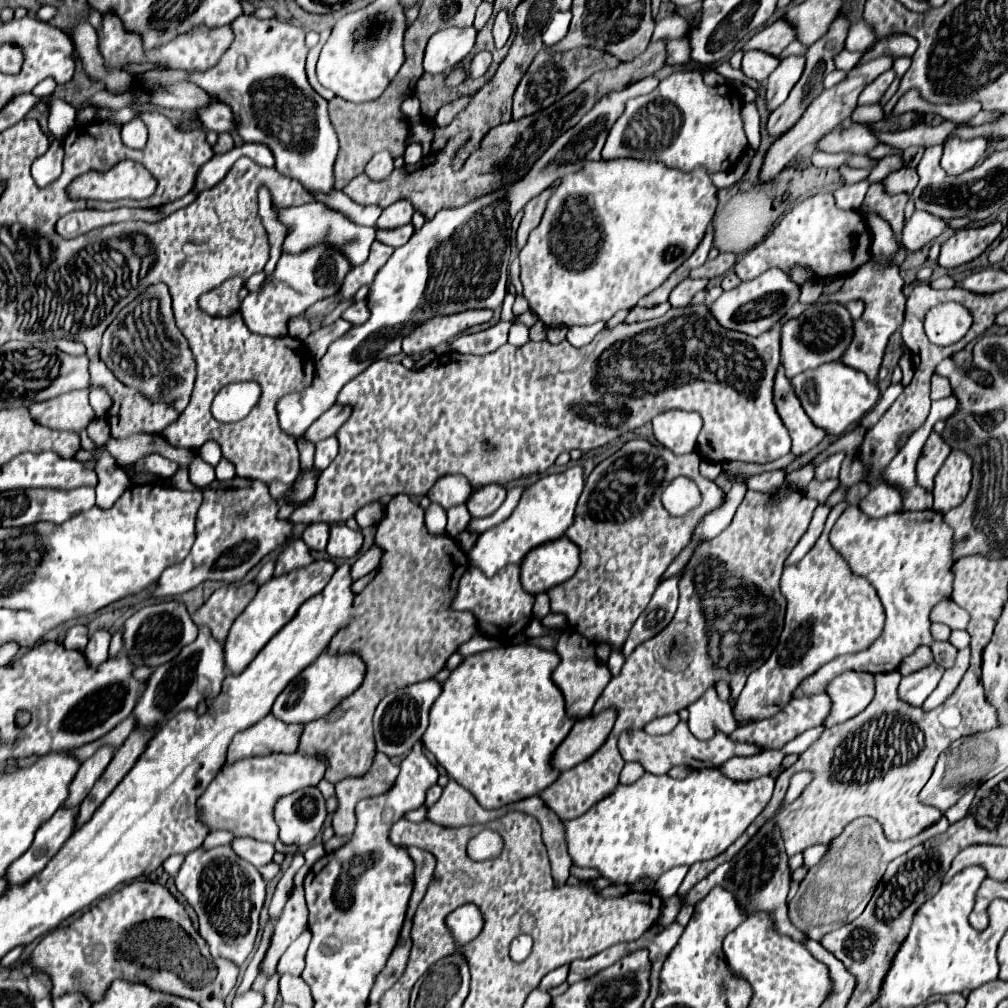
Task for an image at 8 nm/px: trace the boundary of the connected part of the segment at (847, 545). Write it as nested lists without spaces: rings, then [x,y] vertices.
[[[844,510],[830,532],[830,544],[848,562],[856,576],[864,576],[878,592],[884,610],[886,626],[876,644],[852,656],[840,656],[824,664],[818,672],[808,676],[792,694],[792,698],[826,692],[828,684],[846,670],[882,674],[894,672],[902,658],[926,644],[935,653],[937,664],[950,668],[958,650],[948,641],[935,642],[930,636],[930,610],[942,598],[952,594],[952,530],[944,524],[936,510],[896,512],[884,518],[870,518],[860,510]]]

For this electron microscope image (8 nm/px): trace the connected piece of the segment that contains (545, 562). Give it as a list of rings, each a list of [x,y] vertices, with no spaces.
[[[566,536],[544,542],[532,548],[520,564],[522,586],[532,594],[546,592],[548,588],[572,578],[578,564],[578,546]]]

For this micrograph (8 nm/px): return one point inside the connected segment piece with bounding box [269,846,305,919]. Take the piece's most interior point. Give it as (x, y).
(284, 887)

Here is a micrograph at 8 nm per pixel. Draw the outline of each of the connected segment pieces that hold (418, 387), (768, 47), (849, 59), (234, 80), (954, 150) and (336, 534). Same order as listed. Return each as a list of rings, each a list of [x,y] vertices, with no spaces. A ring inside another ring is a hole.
[[[688,304],[684,308],[670,308],[664,316],[654,318],[654,320],[644,320],[644,322],[634,322],[634,324],[618,324],[616,328],[604,328],[594,336],[594,340],[582,348],[574,348],[568,340],[560,344],[552,344],[548,340],[542,342],[528,342],[524,346],[512,346],[504,344],[496,352],[478,356],[478,354],[460,354],[460,352],[446,352],[436,356],[428,366],[422,370],[406,370],[398,362],[388,362],[388,360],[376,360],[372,362],[362,374],[358,374],[354,380],[344,384],[344,388],[338,394],[338,404],[352,404],[352,416],[340,426],[336,432],[340,440],[340,452],[336,460],[320,474],[318,488],[314,494],[314,500],[308,502],[306,506],[300,506],[290,520],[294,524],[300,522],[344,522],[352,518],[362,506],[376,502],[384,494],[396,496],[396,494],[408,494],[408,496],[426,496],[426,492],[436,484],[446,474],[464,474],[472,486],[484,486],[490,482],[506,484],[514,478],[528,476],[528,474],[538,474],[546,472],[558,454],[564,450],[570,452],[572,448],[580,448],[582,452],[588,452],[592,448],[608,444],[612,438],[618,438],[620,434],[628,430],[636,430],[650,422],[656,414],[662,414],[670,408],[680,408],[680,410],[696,410],[700,412],[704,420],[704,446],[698,446],[698,454],[702,460],[710,462],[726,462],[726,460],[742,460],[742,462],[756,462],[756,464],[766,464],[774,462],[790,452],[790,436],[788,430],[778,416],[776,404],[774,404],[774,376],[780,364],[780,332],[778,330],[768,330],[762,336],[748,336],[744,332],[736,330],[726,330],[722,324],[714,318],[710,308],[706,304]]]
[[[780,18],[774,24],[766,26],[764,30],[756,32],[746,44],[744,50],[764,50],[770,52],[774,56],[780,56],[780,52],[792,42],[796,40],[796,28],[786,20]]]
[[[844,48],[840,54],[836,54],[836,68],[848,72],[858,64],[860,56],[862,56],[862,52],[850,52]]]
[[[240,14],[232,22],[232,28],[236,30],[236,40],[232,42],[228,52],[224,52],[220,62],[208,72],[194,72],[192,82],[232,108],[238,124],[238,134],[244,138],[244,142],[258,142],[268,146],[276,158],[276,170],[280,174],[298,180],[312,192],[334,192],[334,160],[338,154],[338,138],[328,118],[328,102],[310,86],[306,78],[306,32],[290,22],[280,22],[276,18],[260,20],[246,14]]]
[[[980,137],[970,142],[951,138],[944,143],[944,154],[942,154],[940,165],[946,168],[948,174],[960,174],[984,158],[987,144],[987,140]]]
[[[346,524],[330,528],[330,540],[326,552],[334,558],[352,558],[362,546],[362,532],[350,530]]]

